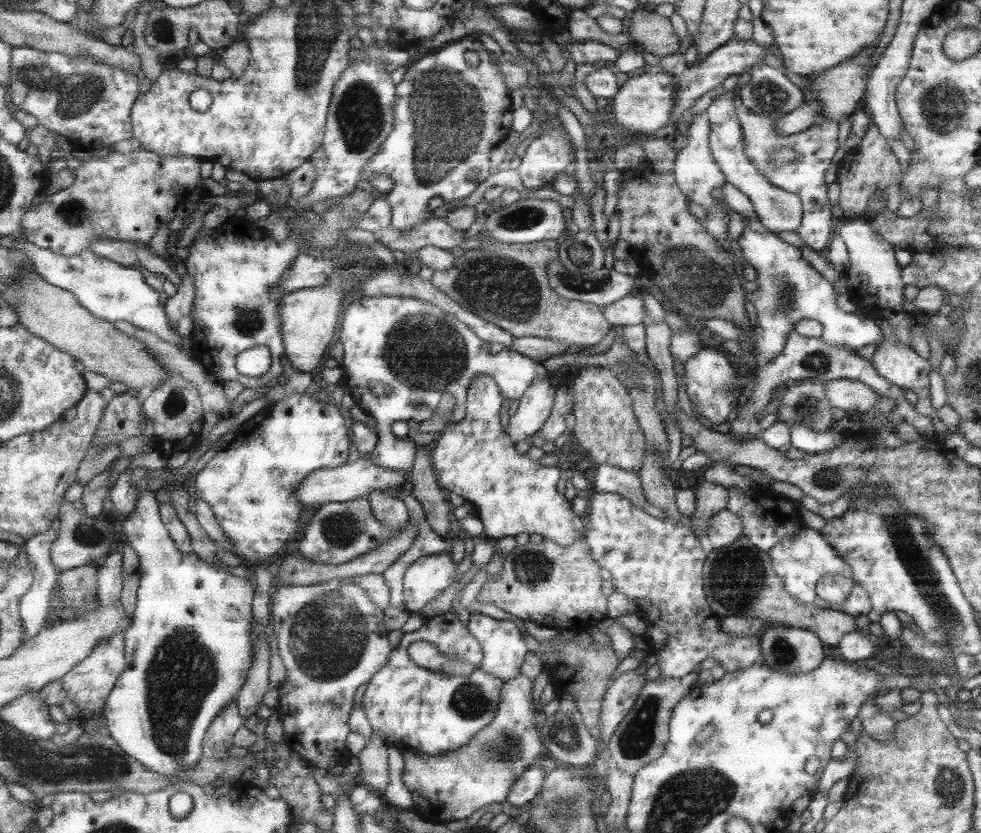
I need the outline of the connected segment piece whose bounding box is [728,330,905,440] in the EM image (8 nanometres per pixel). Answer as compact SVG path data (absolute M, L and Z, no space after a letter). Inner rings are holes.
M795 330L788 334L785 349L770 362L758 364L754 375L756 377L756 386L750 398L744 399L740 403L740 414L731 422L732 426L728 432L736 440L756 438L760 432L760 419L756 415L761 410L764 411L764 408L776 397L782 388L795 382L813 380L814 382L825 384L828 381L838 379L858 381L870 386L879 396L892 398L897 404L902 404L905 401L904 389L894 386L886 378L880 376L876 372L876 368L872 366L871 360L861 357L856 351L828 347L820 339L804 339L802 336L796 335Z

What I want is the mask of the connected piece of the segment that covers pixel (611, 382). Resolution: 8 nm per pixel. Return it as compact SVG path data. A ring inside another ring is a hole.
M600 366L578 367L576 374L565 379L568 380L568 385L574 387L572 414L576 420L571 433L576 442L596 464L612 464L639 473L646 451L646 438L634 414L632 395L628 388L616 378L614 371Z

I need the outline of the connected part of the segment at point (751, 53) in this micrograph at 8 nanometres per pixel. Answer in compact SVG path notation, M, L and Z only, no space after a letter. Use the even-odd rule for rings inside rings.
M732 38L725 45L722 45L712 51L708 56L697 59L690 65L681 65L674 73L674 86L676 86L676 95L674 95L674 109L670 113L670 122L676 122L686 108L692 107L692 102L700 98L706 92L722 85L724 80L731 75L739 76L744 70L752 70L754 65L766 60L767 50L754 44L754 40L736 40Z

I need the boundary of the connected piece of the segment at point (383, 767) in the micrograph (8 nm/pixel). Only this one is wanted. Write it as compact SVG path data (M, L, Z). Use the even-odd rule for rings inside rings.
M374 733L367 750L358 756L361 763L363 784L368 785L375 792L383 794L390 783L390 752L386 734Z

